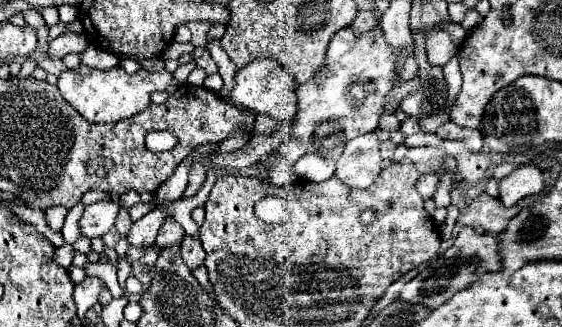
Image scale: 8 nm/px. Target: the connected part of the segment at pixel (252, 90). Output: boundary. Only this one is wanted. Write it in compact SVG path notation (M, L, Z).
M257 58L237 70L235 86L229 92L229 98L235 104L241 104L243 108L247 108L255 114L265 114L269 118L285 122L285 120L293 120L297 114L295 88L297 88L297 84L291 78L291 74L287 74L287 70L283 70L273 58Z

